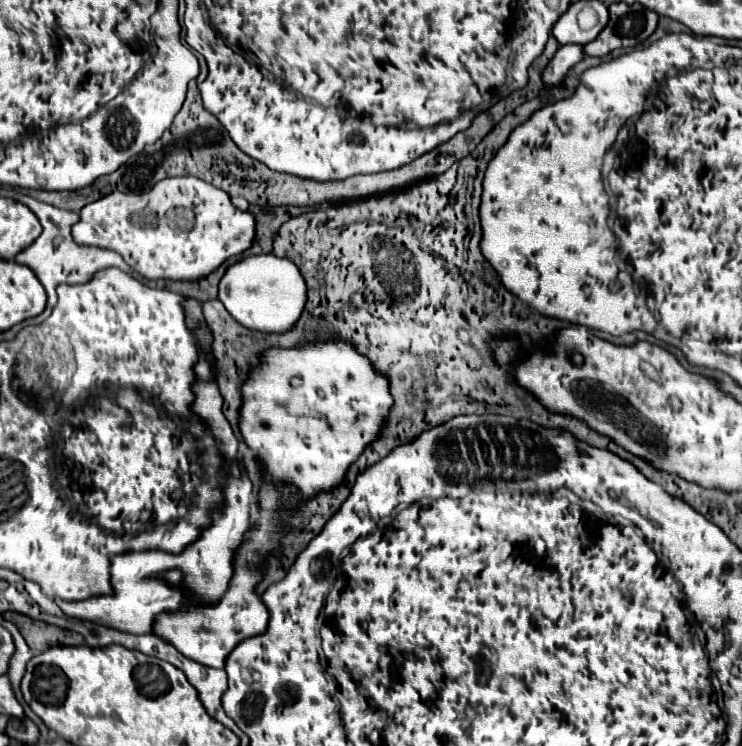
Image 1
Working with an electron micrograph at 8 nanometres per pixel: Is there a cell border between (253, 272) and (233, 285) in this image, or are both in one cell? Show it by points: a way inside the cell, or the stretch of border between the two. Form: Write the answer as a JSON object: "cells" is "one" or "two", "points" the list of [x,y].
{"cells":"one","points":[[243,275]]}

